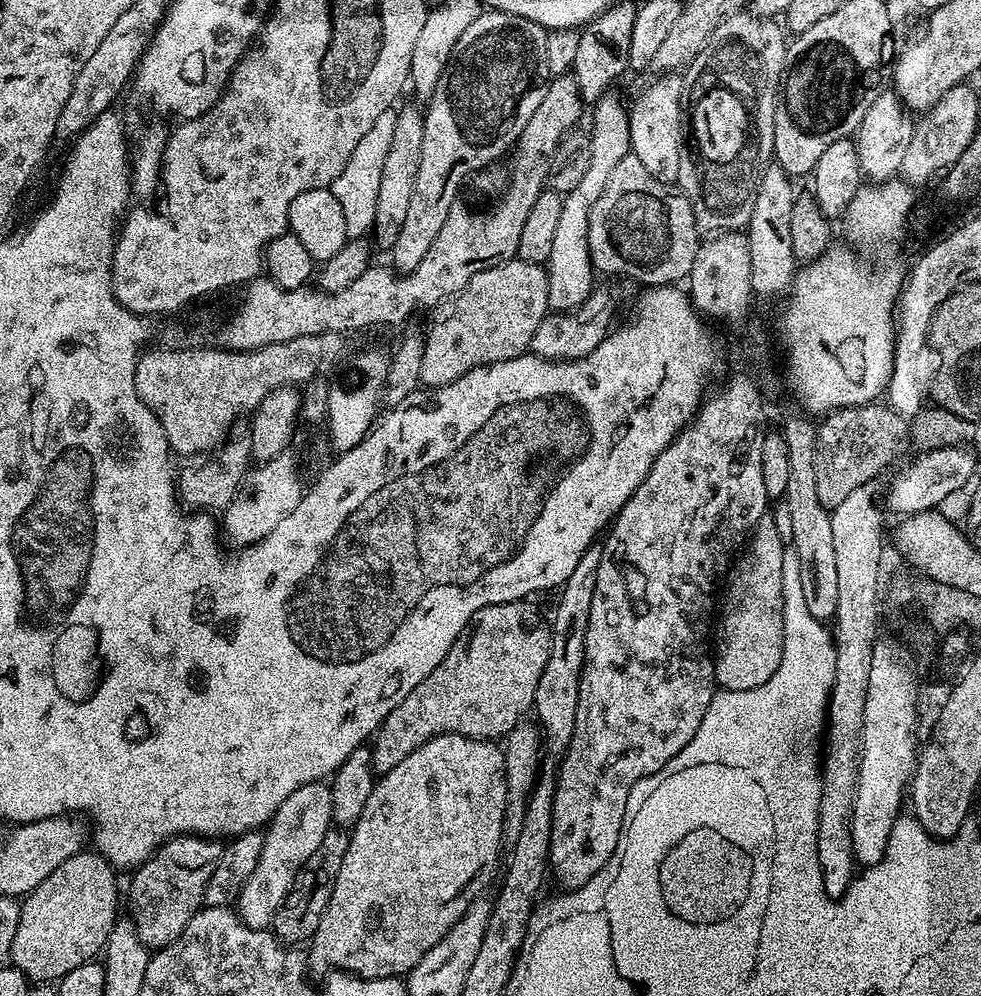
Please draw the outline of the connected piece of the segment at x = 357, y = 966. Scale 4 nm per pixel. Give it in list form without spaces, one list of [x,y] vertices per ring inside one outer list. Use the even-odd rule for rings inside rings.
[[[443,732],[427,740],[414,754],[402,758],[394,770],[385,776],[379,777],[370,790],[370,798],[366,806],[362,806],[362,814],[358,822],[351,829],[348,837],[348,849],[342,858],[342,870],[338,870],[338,878],[334,882],[334,894],[330,894],[330,902],[326,906],[326,914],[322,914],[322,922],[318,922],[318,930],[312,935],[310,947],[307,949],[308,966],[313,973],[331,973],[333,970],[348,972],[351,976],[361,976],[367,980],[394,976],[403,977],[411,968],[430,950],[430,946],[442,939],[466,914],[472,901],[481,895],[484,884],[492,880],[492,875],[497,875],[498,865],[501,863],[500,848],[504,844],[504,815],[508,805],[508,787],[506,786],[506,770],[504,769],[504,754],[499,743],[491,740],[479,740],[453,732]]]

